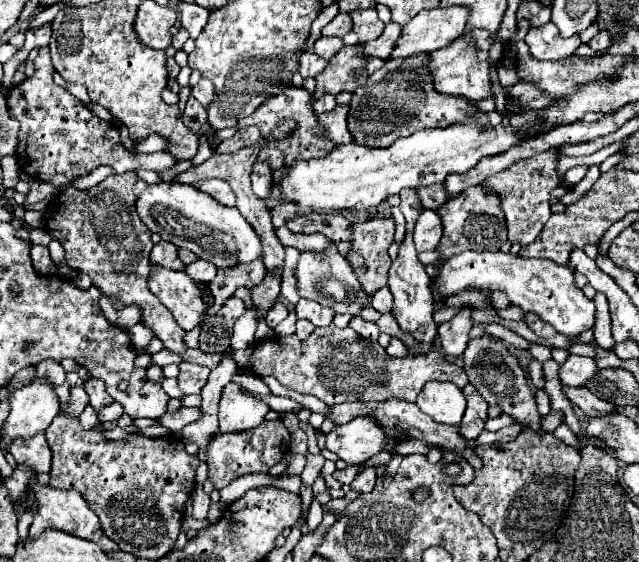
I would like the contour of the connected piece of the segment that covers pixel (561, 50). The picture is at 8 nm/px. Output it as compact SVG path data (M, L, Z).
M553 22L537 26L537 28L529 28L525 42L529 44L531 56L539 58L539 60L569 58L583 44L579 34L573 34L571 38L563 38Z

